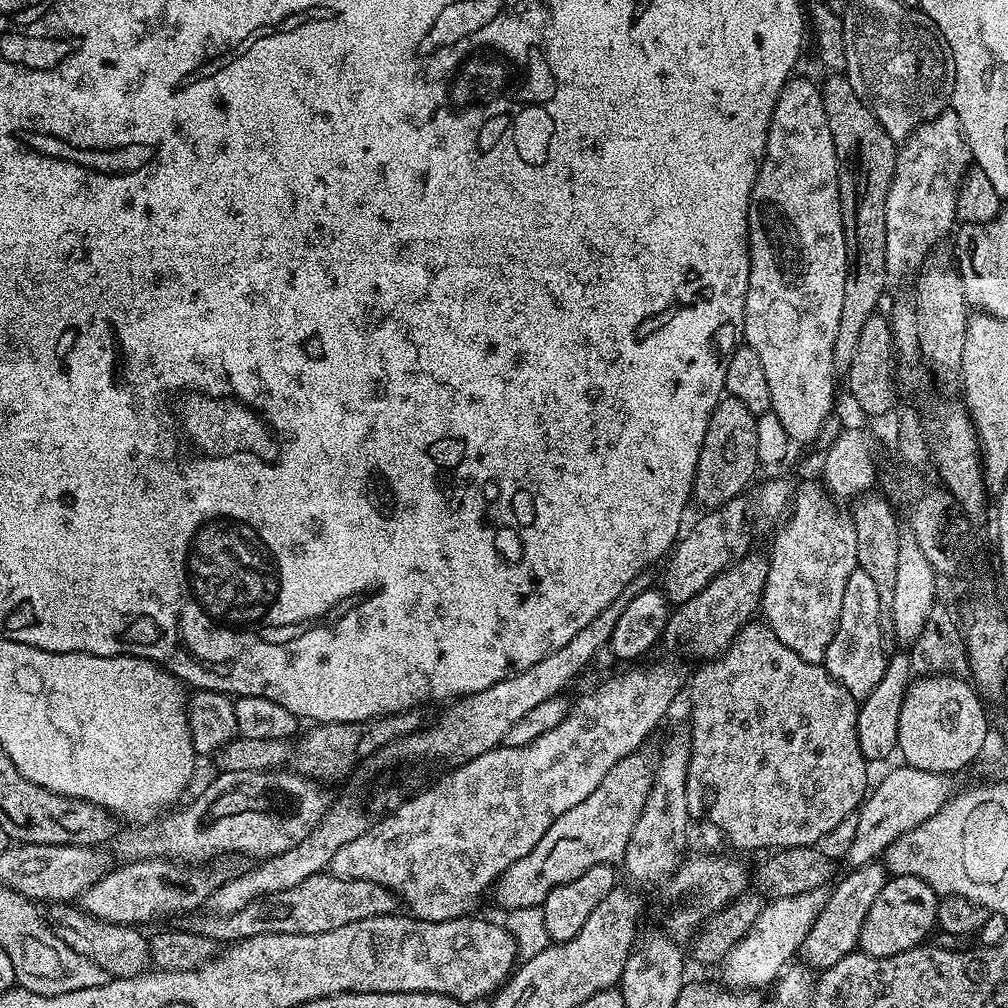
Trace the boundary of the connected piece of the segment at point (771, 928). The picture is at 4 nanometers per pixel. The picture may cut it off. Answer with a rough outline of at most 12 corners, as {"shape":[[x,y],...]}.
{"shape":[[823,887],[765,903],[720,961],[728,990],[764,990],[826,906]]}

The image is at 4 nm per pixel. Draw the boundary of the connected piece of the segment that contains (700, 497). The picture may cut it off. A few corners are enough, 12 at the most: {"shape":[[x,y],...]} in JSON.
{"shape":[[725,395],[698,454],[701,509],[745,495],[760,464],[756,417]]}

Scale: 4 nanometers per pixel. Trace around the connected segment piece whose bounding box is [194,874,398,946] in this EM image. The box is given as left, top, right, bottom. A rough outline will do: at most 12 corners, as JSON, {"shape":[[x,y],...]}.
{"shape":[[331,874],[205,914],[194,931],[227,946],[258,934],[326,934],[391,916],[378,882]]}

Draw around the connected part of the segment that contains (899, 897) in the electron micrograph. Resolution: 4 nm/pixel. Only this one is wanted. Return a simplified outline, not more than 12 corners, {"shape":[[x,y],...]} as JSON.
{"shape":[[892,876],[866,914],[859,951],[893,956],[937,927],[936,892]]}

